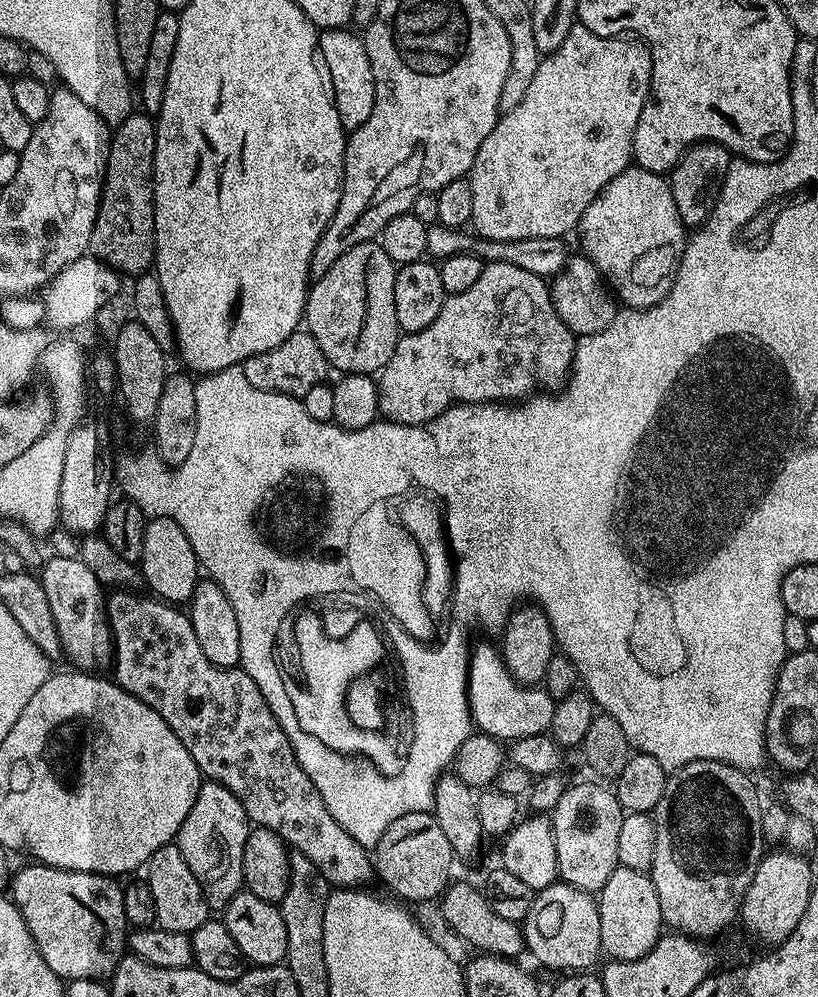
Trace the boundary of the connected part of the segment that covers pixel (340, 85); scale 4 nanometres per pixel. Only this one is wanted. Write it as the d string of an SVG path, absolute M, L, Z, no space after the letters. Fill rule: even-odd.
M329 28L318 36L318 56L326 69L338 114L346 130L358 128L367 122L376 105L376 71L372 69L363 39L355 34L348 28Z

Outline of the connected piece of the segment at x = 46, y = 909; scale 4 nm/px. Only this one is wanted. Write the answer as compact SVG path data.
M32 862L29 868L13 875L10 899L22 914L46 966L61 980L99 980L115 973L126 952L130 925L124 913L124 888L119 879L101 876L99 872L71 872L52 868L49 864Z

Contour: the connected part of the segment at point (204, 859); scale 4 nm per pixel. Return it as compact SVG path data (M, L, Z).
M201 783L200 794L194 802L190 814L186 814L186 822L182 822L174 843L180 849L182 858L186 858L186 866L190 866L190 870L194 870L204 891L204 899L208 901L209 909L223 910L227 908L229 902L244 888L244 847L248 841L249 831L248 812L236 795L221 784Z

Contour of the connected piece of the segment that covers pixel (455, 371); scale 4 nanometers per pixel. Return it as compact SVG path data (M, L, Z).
M491 261L485 265L482 277L478 278L474 286L462 294L449 295L443 304L438 318L418 332L409 332L401 335L398 346L390 358L390 362L379 373L379 415L385 421L393 424L429 424L431 420L437 420L445 411L458 403L462 404L487 404L489 402L520 402L533 395L537 390L560 390L565 387L569 379L572 363L576 354L577 337L568 329L566 322L562 320L556 309L555 300L552 298L551 287L547 281L520 266L513 263Z

